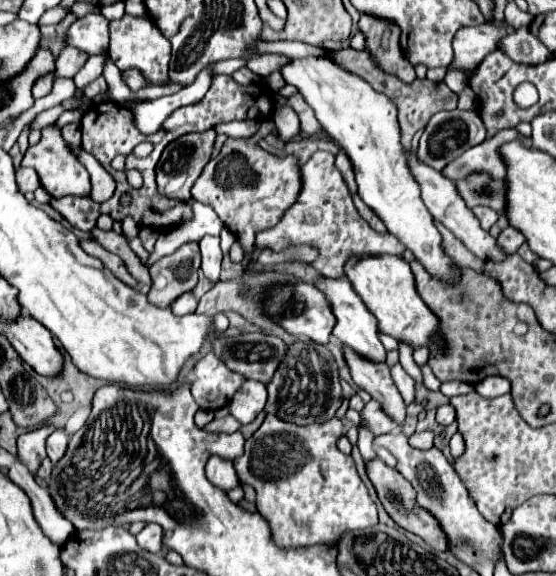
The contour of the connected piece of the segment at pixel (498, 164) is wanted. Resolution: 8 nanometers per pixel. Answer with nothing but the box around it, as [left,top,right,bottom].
[444,129,530,181]

